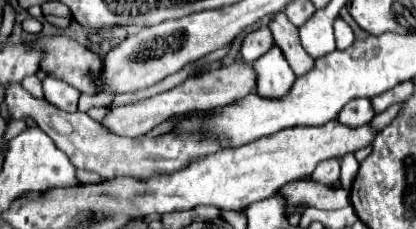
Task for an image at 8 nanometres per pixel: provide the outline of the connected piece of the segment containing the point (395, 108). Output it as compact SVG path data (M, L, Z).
M400 103L398 105L392 105L392 109L386 109L384 113L380 113L380 115L374 115L374 119L370 121L370 125L372 125L372 129L376 129L376 131L382 131L396 115L398 115L398 111L400 111Z

